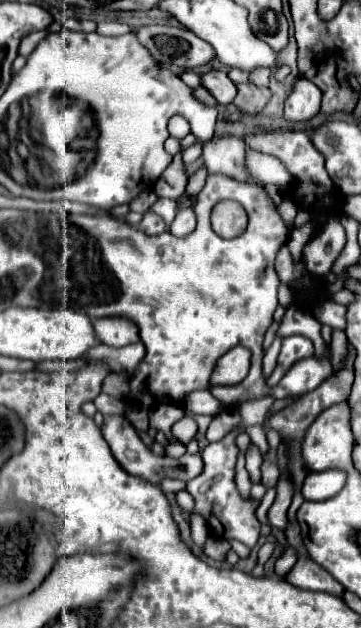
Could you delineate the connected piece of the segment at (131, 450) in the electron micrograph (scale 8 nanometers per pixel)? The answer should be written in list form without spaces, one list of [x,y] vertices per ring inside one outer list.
[[[109,415],[109,417],[105,417],[105,421],[103,421],[103,425],[101,425],[101,433],[103,433],[105,441],[109,443],[109,447],[111,447],[113,455],[115,455],[115,459],[121,463],[121,467],[123,467],[125,471],[129,471],[131,475],[137,475],[137,477],[141,477],[141,479],[145,479],[145,481],[151,481],[151,483],[155,483],[155,485],[159,485],[163,477],[173,477],[173,479],[189,481],[189,479],[197,477],[197,475],[201,473],[201,469],[203,469],[203,459],[201,459],[199,453],[197,453],[197,455],[185,453],[185,455],[179,457],[179,459],[171,459],[171,457],[167,457],[167,455],[165,455],[165,457],[159,457],[159,455],[151,453],[151,451],[145,447],[145,443],[139,439],[135,427],[127,421],[125,415]]]

